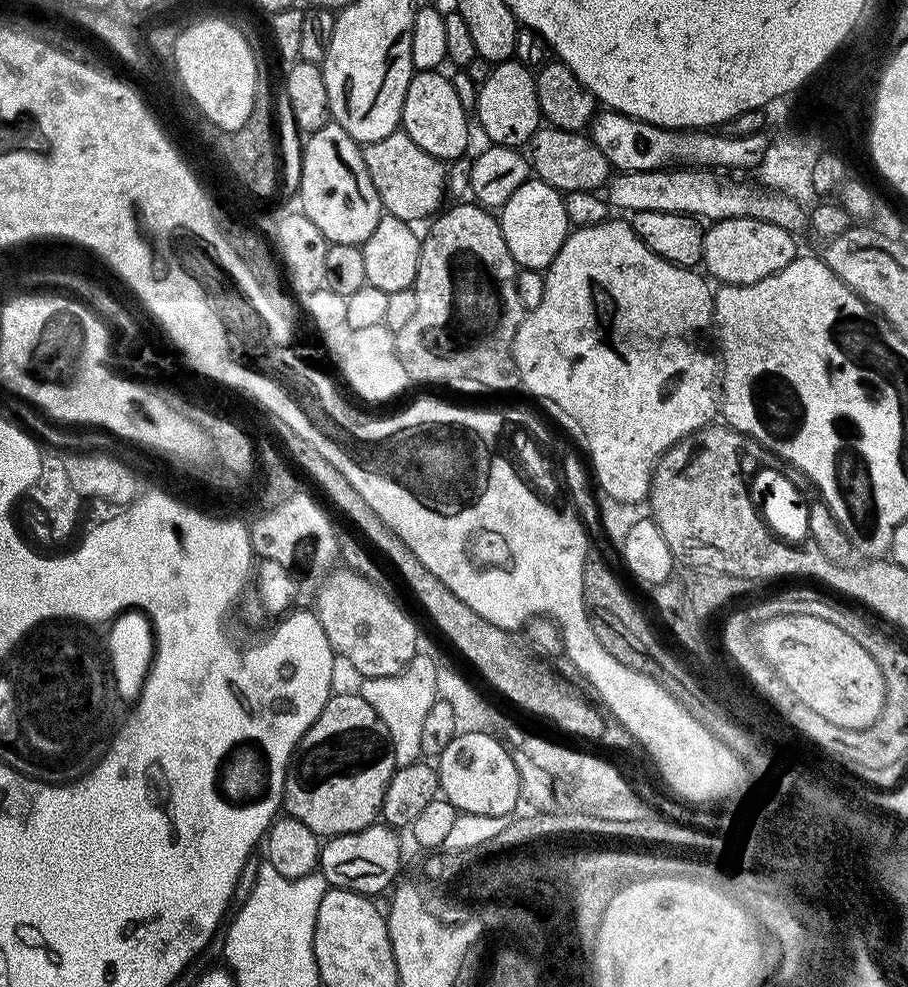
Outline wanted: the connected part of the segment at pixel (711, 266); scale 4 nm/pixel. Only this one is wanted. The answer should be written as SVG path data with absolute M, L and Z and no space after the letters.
M731 216L709 223L707 227L700 250L702 268L713 281L720 280L716 282L721 285L753 284L781 272L797 259L797 237L782 230L782 226L774 226L756 216Z

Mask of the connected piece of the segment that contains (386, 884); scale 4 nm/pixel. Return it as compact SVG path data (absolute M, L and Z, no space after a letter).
M377 822L361 832L351 832L325 839L320 850L318 870L328 879L329 885L333 888L345 888L363 896L379 897L379 892L387 893L398 880L396 875L400 872L400 840L396 836L399 836L397 829L389 828L383 822Z

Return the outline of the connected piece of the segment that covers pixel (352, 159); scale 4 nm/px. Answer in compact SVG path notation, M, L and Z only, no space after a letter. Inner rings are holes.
M335 122L323 124L317 132L311 133L304 144L304 153L300 156L300 204L299 211L306 218L310 218L312 225L324 235L329 245L350 244L360 246L370 237L377 222L379 222L382 209L380 199L366 174L361 145L356 143L342 126Z

